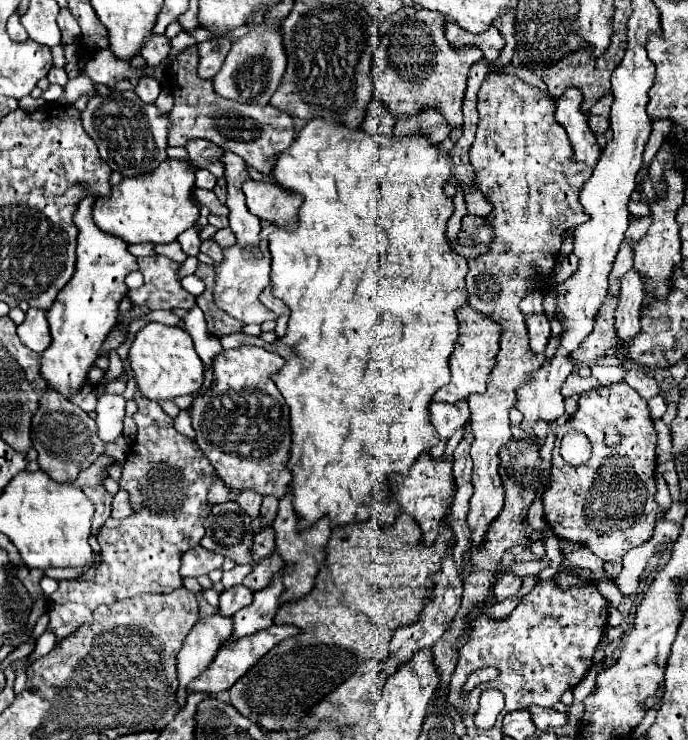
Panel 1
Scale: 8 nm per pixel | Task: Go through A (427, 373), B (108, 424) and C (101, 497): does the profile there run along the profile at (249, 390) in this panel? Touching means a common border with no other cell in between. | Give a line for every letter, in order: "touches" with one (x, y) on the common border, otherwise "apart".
A: touches (285, 402)
B: apart
C: apart

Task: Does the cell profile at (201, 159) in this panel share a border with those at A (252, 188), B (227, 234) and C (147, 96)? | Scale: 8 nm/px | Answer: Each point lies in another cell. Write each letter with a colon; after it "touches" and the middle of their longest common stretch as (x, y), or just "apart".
A: apart
B: apart
C: apart

